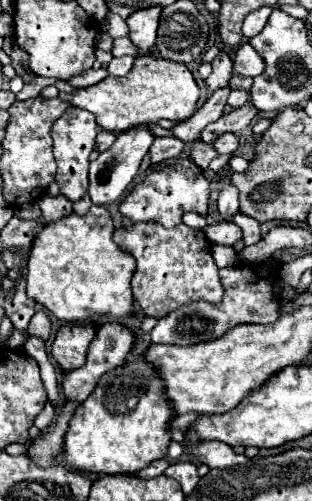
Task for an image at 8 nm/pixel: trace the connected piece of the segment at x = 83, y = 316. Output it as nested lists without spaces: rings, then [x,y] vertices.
[[[92,206],[86,216],[70,214],[58,222],[48,222],[40,236],[34,238],[34,246],[28,260],[28,296],[48,308],[58,320],[86,322],[94,316],[108,316],[114,320],[136,316],[134,296],[130,288],[132,274],[136,272],[136,260],[132,254],[122,252],[112,240],[114,224],[112,216],[102,206]]]

